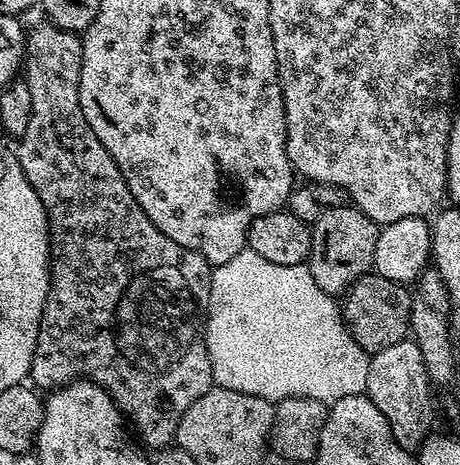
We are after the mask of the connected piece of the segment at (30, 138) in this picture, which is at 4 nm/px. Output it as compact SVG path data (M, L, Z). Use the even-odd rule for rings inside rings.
M42 20L39 26L29 27L26 35L26 53L24 55L24 81L32 94L32 116L28 120L27 131L24 132L16 146L16 153L20 160L20 168L24 176L28 176L28 184L40 196L40 204L44 204L44 212L48 216L50 225L50 287L44 304L44 312L40 320L40 332L36 340L36 348L32 356L32 364L28 375L29 381L39 391L49 392L59 386L66 385L71 380L86 379L104 388L110 393L110 399L116 403L119 410L128 419L129 425L136 431L137 437L150 445L150 448L169 446L177 439L178 425L182 413L204 392L208 392L215 385L212 376L212 364L206 347L206 312L210 308L210 275L212 267L210 261L200 256L198 250L184 248L176 244L176 240L168 240L148 216L144 216L144 208L136 204L136 196L128 188L122 175L122 169L108 156L108 148L100 144L96 132L84 120L84 108L80 108L80 68L82 67L82 40L73 30L65 30L54 25L49 20Z

